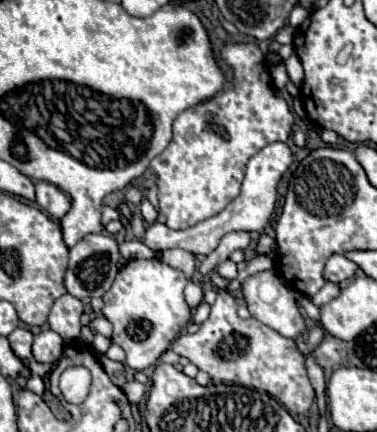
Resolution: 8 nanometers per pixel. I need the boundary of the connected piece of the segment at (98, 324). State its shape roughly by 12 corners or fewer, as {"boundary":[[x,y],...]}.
{"boundary":[[103,317],[91,319],[95,333],[111,337],[111,323]]}

